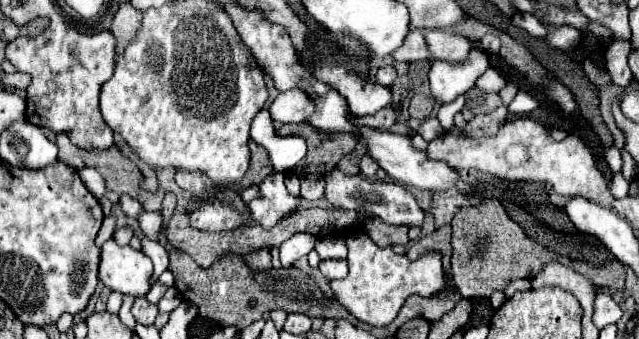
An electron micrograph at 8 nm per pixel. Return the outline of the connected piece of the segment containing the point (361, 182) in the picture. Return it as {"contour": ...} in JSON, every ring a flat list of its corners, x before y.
{"contour":[[332,170,326,178,326,198,330,204,338,208,348,208,356,212,366,212,382,218,386,224,406,224,406,226,422,226,424,212,418,206,416,198,410,190,406,190,402,184,394,182,380,182,370,180,362,174,358,176,346,176,340,170]]}

